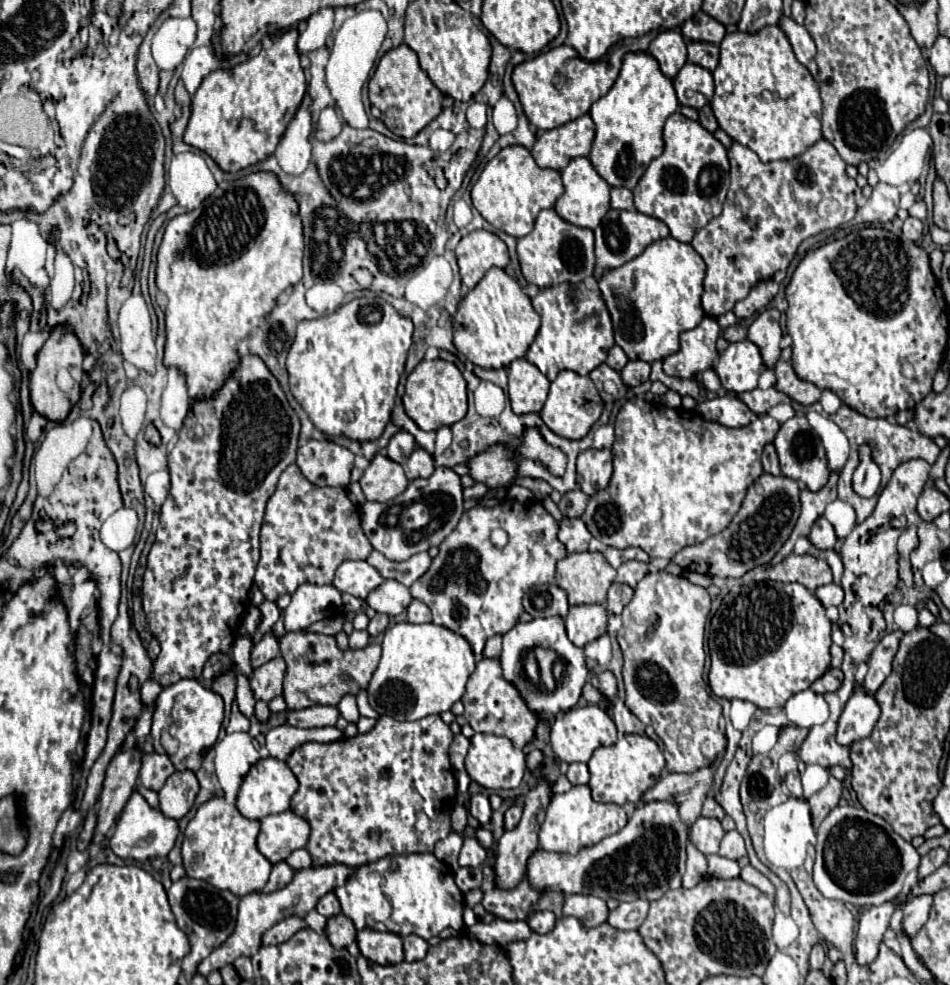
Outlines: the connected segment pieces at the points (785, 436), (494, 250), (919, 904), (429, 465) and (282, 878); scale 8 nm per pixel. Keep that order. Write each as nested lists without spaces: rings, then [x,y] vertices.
[[[793,417],[789,421],[785,421],[775,437],[775,447],[779,453],[779,461],[781,461],[781,473],[785,477],[791,477],[795,481],[799,481],[801,485],[805,485],[811,491],[819,491],[827,479],[829,479],[829,465],[827,465],[827,457],[825,457],[825,449],[821,445],[821,441],[813,435],[809,423],[805,417]]]
[[[483,229],[467,233],[459,241],[455,255],[461,269],[461,279],[469,289],[473,289],[491,267],[505,269],[509,263],[505,241]]]
[[[919,895],[919,897],[907,899],[907,903],[903,907],[903,929],[909,937],[915,935],[925,925],[931,903],[933,903],[931,895]]]
[[[415,447],[413,455],[409,457],[409,461],[407,461],[407,465],[405,465],[405,475],[407,475],[407,479],[413,481],[413,479],[419,479],[419,477],[429,477],[433,471],[435,471],[433,455],[427,453],[427,451],[421,449],[421,447]]]
[[[285,861],[275,863],[273,869],[271,869],[271,877],[269,877],[263,893],[271,893],[271,891],[277,891],[277,889],[285,887],[293,879],[293,875],[295,875],[295,869],[289,867]]]

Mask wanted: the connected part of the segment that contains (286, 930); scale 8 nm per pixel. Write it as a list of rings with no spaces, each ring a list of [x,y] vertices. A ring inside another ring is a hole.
[[[287,917],[285,921],[279,921],[269,931],[263,933],[261,945],[279,945],[279,943],[291,939],[301,927],[307,927],[301,917]]]

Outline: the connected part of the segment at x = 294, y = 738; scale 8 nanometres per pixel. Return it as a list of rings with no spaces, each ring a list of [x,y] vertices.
[[[275,727],[267,733],[265,747],[269,749],[271,757],[285,761],[289,757],[289,751],[293,747],[299,747],[307,741],[319,741],[319,743],[331,743],[341,739],[343,733],[337,727],[321,727],[321,729],[299,729],[299,727]]]

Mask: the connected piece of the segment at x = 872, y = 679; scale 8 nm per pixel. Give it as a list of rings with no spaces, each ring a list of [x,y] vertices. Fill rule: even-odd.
[[[893,631],[889,635],[885,635],[879,641],[879,645],[873,649],[873,653],[869,657],[869,671],[867,671],[867,677],[863,681],[863,687],[871,695],[875,695],[875,691],[885,681],[885,677],[891,673],[891,663],[893,663],[897,649],[899,649],[901,637],[903,637],[903,631]]]

